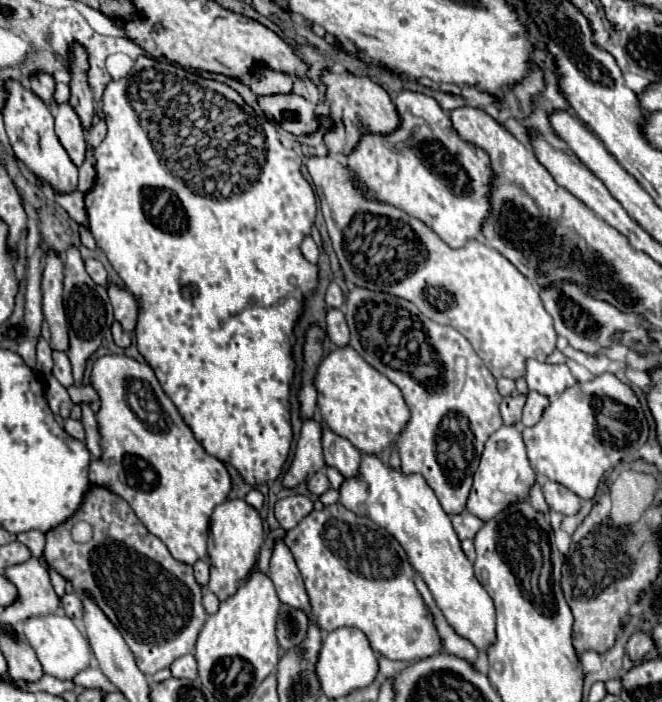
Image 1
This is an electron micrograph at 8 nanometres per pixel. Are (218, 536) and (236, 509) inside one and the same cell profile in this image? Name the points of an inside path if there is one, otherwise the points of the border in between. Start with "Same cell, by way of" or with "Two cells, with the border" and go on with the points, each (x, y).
Same cell, by way of (218, 529)

